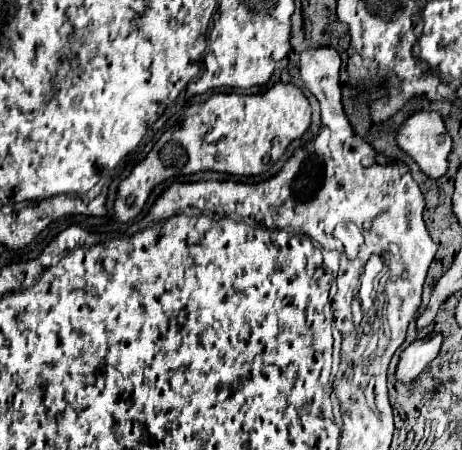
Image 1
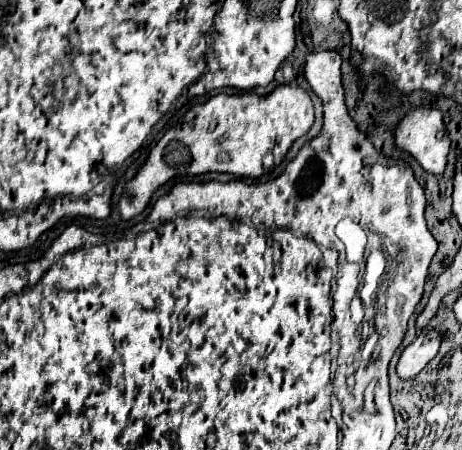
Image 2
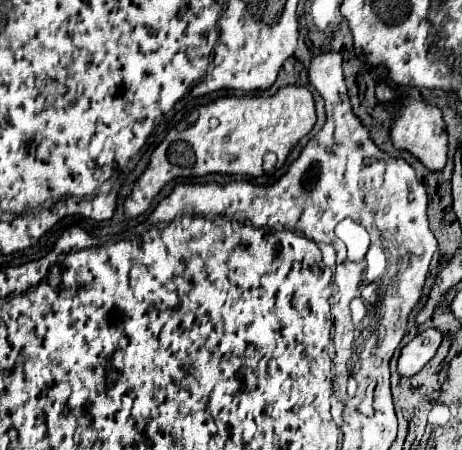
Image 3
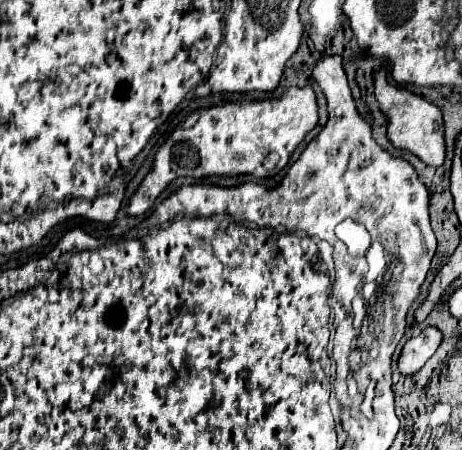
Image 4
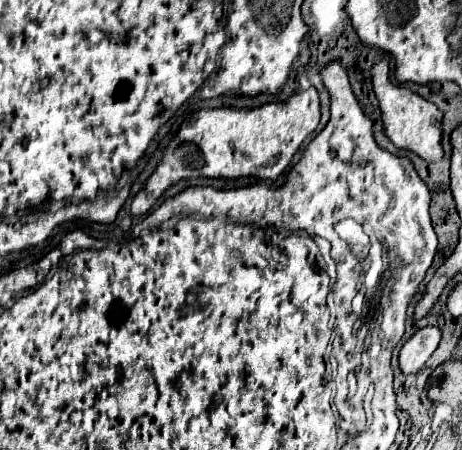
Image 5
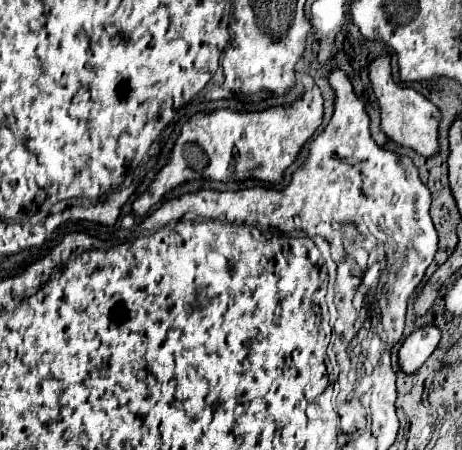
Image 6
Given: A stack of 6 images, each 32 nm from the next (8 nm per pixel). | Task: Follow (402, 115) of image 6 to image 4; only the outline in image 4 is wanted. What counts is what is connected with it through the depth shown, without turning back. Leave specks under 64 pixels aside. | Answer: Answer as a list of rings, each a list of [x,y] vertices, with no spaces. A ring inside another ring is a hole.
[[[384,66],[374,70],[374,92],[376,92],[376,100],[380,102],[380,108],[388,120],[390,142],[396,148],[404,148],[404,150],[414,152],[428,166],[440,166],[444,162],[444,156],[446,156],[444,122],[442,122],[440,108],[426,102],[424,98],[408,92],[406,88],[392,86],[386,76],[388,76],[388,72]]]

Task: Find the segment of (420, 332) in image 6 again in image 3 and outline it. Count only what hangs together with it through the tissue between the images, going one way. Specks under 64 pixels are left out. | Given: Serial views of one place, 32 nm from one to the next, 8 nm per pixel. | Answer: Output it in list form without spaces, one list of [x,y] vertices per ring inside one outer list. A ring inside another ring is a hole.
[[[426,328],[418,336],[414,336],[404,348],[398,358],[398,372],[404,378],[410,378],[418,374],[424,364],[436,354],[438,346],[442,342],[442,334],[436,328]]]

